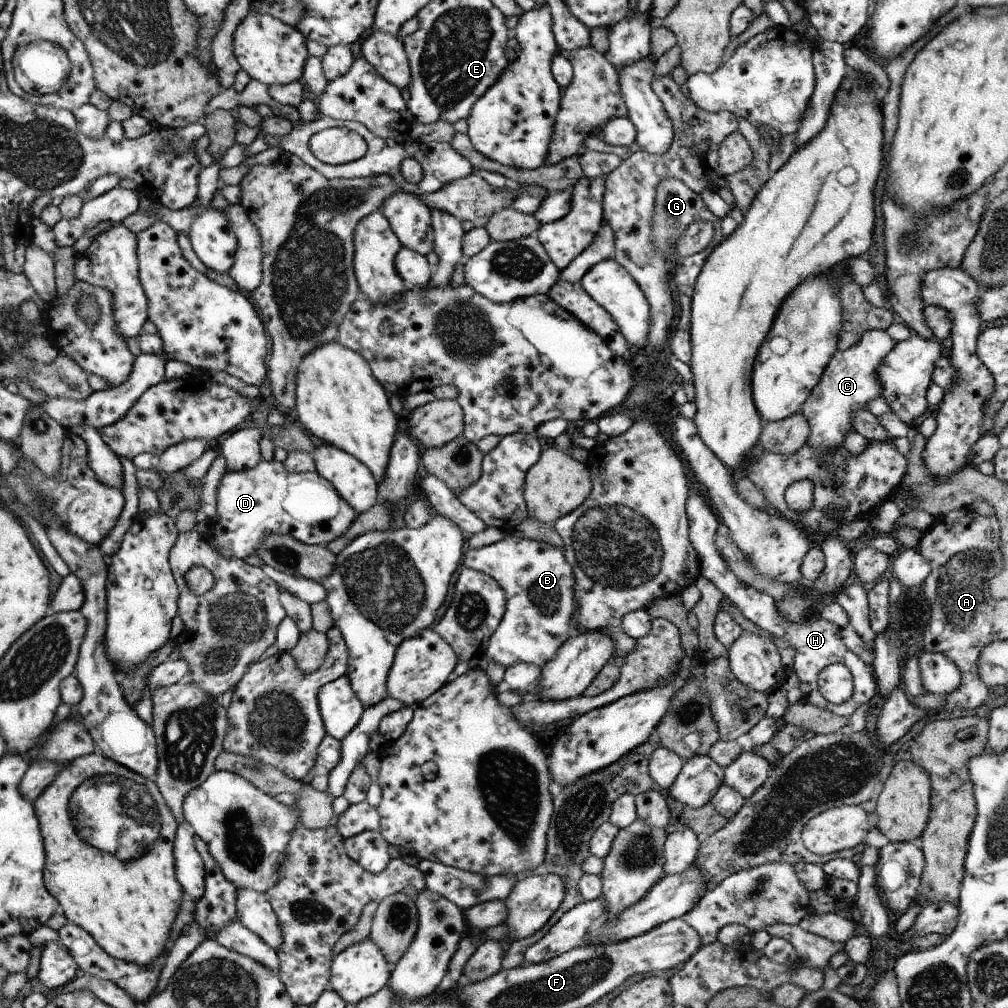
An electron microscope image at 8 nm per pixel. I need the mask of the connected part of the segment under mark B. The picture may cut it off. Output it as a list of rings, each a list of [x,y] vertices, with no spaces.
[[[511,533],[502,541],[468,550],[463,564],[494,578],[506,596],[506,613],[488,642],[482,668],[487,668],[488,660],[506,668],[516,663],[543,668],[566,640],[589,632],[574,628],[572,622],[572,614],[576,611],[576,580],[563,549]]]

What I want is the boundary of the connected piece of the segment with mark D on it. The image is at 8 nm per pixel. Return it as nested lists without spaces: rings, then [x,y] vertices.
[[[262,459],[256,468],[244,472],[226,471],[216,488],[216,502],[221,522],[214,522],[206,531],[208,544],[222,558],[238,560],[256,554],[260,542],[272,534],[292,536],[306,545],[327,546],[342,536],[358,516],[317,471],[292,472],[278,460]]]

